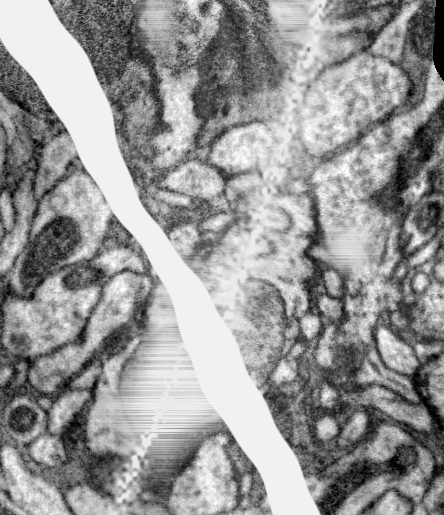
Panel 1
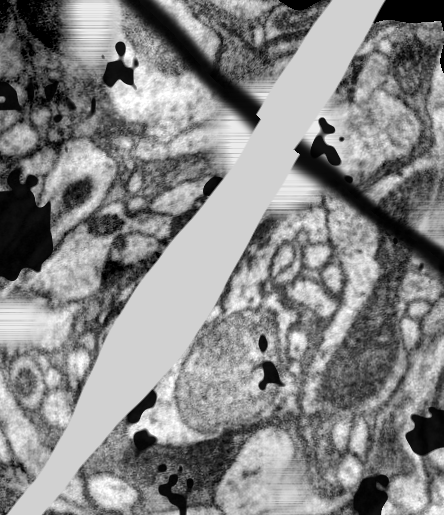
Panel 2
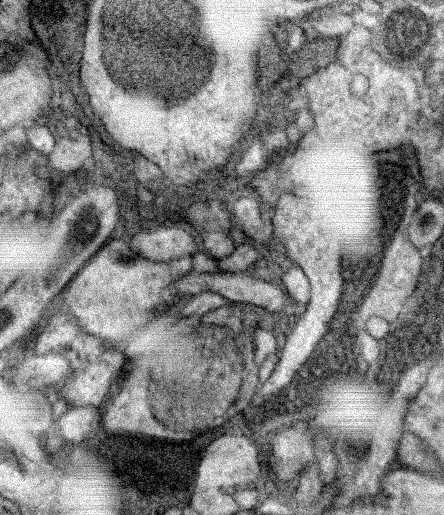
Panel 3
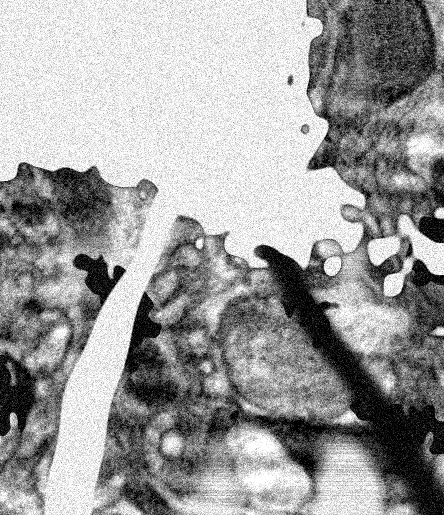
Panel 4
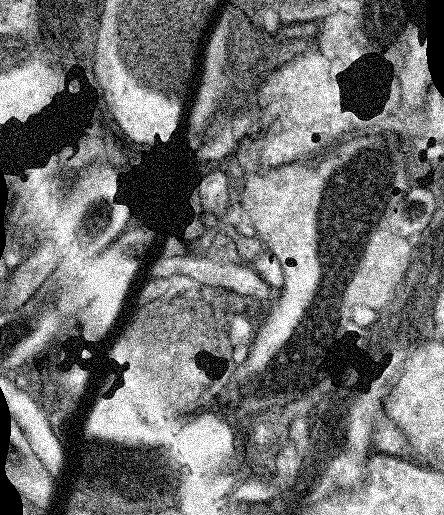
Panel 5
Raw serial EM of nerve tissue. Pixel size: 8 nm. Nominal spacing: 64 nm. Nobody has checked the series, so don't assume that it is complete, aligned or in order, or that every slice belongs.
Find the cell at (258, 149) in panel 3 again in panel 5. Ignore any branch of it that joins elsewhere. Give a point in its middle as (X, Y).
(223, 145)

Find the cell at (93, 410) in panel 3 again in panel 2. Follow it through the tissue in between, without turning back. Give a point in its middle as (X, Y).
(59, 407)

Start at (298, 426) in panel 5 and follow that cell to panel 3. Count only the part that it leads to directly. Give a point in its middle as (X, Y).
(327, 465)

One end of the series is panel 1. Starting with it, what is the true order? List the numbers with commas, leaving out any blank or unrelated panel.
1, 4, 2, 5, 3

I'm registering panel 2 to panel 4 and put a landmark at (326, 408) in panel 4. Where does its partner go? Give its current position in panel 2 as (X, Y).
(204, 421)

